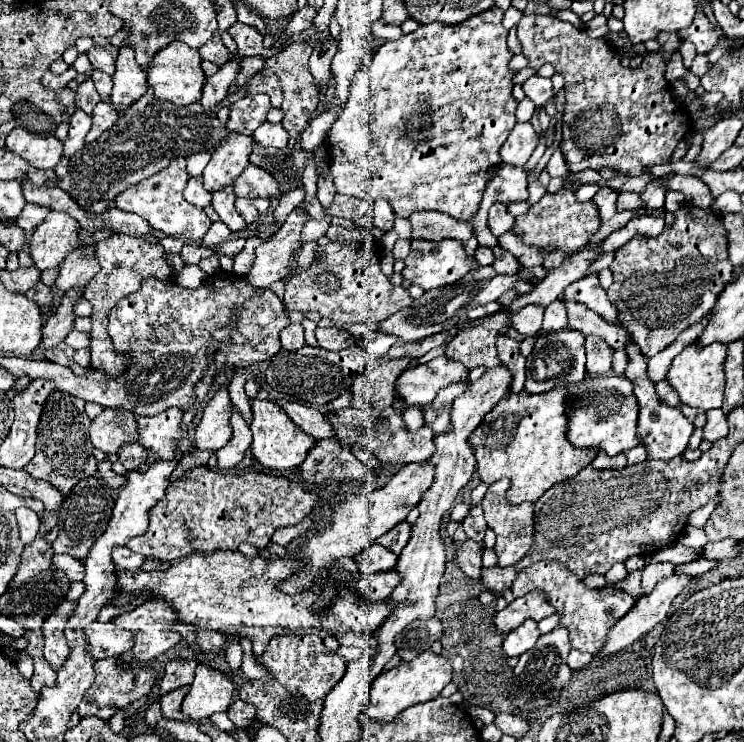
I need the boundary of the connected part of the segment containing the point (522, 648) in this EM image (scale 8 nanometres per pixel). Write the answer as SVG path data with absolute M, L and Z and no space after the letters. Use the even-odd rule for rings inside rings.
M525 620L521 626L517 626L513 632L509 632L505 636L503 642L503 652L505 656L521 656L527 650L531 650L539 638L539 630L537 630L537 622L533 620Z

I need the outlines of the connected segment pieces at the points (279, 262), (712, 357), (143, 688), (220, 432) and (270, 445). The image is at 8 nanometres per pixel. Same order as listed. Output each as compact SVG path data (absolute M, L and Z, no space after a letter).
M293 210L285 224L267 238L261 246L255 250L255 260L245 276L247 282L255 288L271 288L273 282L283 280L289 272L289 260L293 256L293 250L299 246L299 234L303 224L307 222L307 212Z
M713 342L703 348L699 348L697 344L689 344L683 348L681 354L675 356L673 364L667 370L665 380L677 390L683 404L697 406L703 410L719 408L723 402L723 388L725 388L725 376L723 376L725 354L727 354L727 348L721 342Z
M105 658L105 660L97 660L95 662L95 682L91 684L91 688L85 692L85 698L81 702L81 706L77 708L81 718L87 716L97 716L101 720L109 720L113 714L117 714L121 708L125 708L127 704L147 696L151 692L151 686L155 684L157 676L141 666L135 666L133 670L127 670L123 666L117 664L117 660Z
M219 390L205 406L201 422L195 428L195 446L199 450L217 452L223 448L231 438L231 424L229 424L229 410L231 400L227 390Z
M271 400L251 402L251 412L253 412L253 420L251 420L251 432L253 432L251 452L253 452L255 460L261 462L263 466L267 466L269 470L297 468L305 460L307 452L313 448L313 444L315 444L313 436L309 436L301 428L297 428L293 424L293 420Z

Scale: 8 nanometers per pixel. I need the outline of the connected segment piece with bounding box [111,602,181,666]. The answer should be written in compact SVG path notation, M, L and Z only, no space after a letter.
M143 602L135 610L125 612L111 622L133 632L129 658L137 660L141 666L155 660L181 640L181 636L171 630L177 618L173 618L173 612L167 606L161 606L161 602Z

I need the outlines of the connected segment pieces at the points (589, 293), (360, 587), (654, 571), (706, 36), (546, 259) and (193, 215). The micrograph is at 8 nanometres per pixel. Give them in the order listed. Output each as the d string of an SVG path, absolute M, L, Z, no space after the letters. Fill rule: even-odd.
M589 274L589 276L585 276L585 278L581 278L581 280L573 282L573 284L569 284L565 288L565 292L563 292L563 300L565 302L569 302L569 300L581 302L587 308L595 310L597 314L601 314L605 320L621 324L617 320L617 310L613 310L613 304L607 300L605 290L599 286L597 274Z
M387 570L381 574L369 574L369 576L363 576L359 582L355 582L355 590L359 598L369 604L385 600L393 592L393 586L397 586L395 570Z
M661 562L661 564L647 564L641 570L641 586L643 586L643 594L649 594L657 582L661 582L663 578L669 578L673 574L673 564L669 562Z
M699 10L693 18L693 24L685 30L679 30L677 34L679 38L693 42L695 50L701 54L701 52L709 52L717 44L717 40L723 36L723 30L719 26L711 26L705 14Z
M561 188L555 194L545 192L543 198L537 204L533 204L527 214L517 216L511 232L523 244L543 252L543 266L547 270L553 270L553 268L561 266L561 262L565 258L569 258L571 254L581 250L591 240L591 236L599 230L599 226L601 226L601 218L599 218L597 204L593 200L577 202L571 190ZM549 248L553 248L553 250L549 250Z
M173 158L165 170L123 190L115 198L115 206L119 210L135 212L135 214L143 216L157 232L161 232L165 236L175 236L175 238L179 236L179 238L185 238L187 242L199 244L203 240L203 236L207 234L211 220L207 218L207 214L201 208L195 208L189 202L185 202L181 192L185 190L187 180L189 180L189 174L185 170L185 158Z

